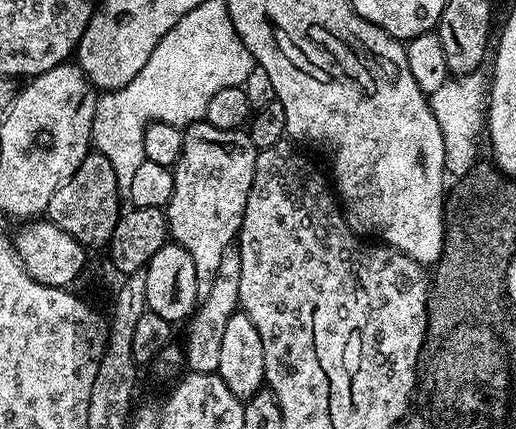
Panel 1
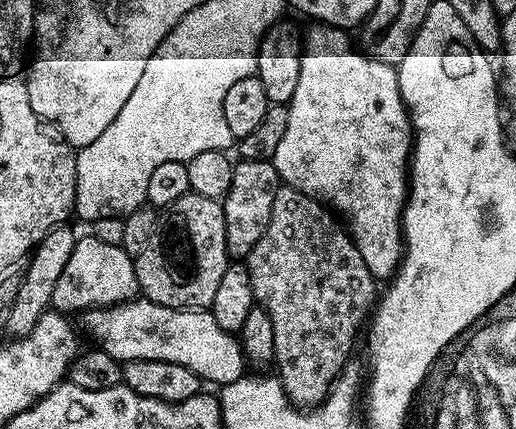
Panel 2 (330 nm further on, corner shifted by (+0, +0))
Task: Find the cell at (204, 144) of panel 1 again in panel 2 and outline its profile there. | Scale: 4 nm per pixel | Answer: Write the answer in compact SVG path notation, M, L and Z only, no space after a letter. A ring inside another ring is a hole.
M240 160L232 169L230 190L224 195L224 217L226 218L226 244L228 255L232 258L246 258L254 246L258 246L258 238L266 234L266 226L270 226L270 210L274 210L274 194L282 187L276 167L266 160Z

